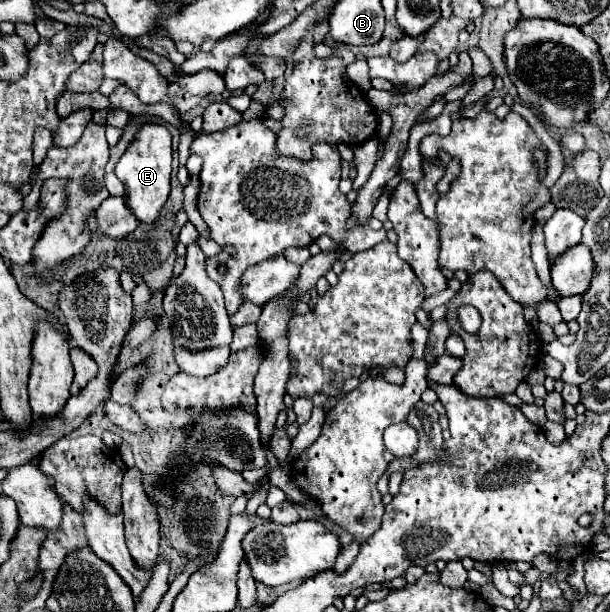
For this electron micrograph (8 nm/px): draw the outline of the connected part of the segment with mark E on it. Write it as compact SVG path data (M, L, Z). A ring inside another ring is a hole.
M146 124L138 132L136 140L128 146L114 170L126 188L126 204L138 222L152 224L158 220L162 206L170 194L170 172L172 172L172 136L160 124Z

